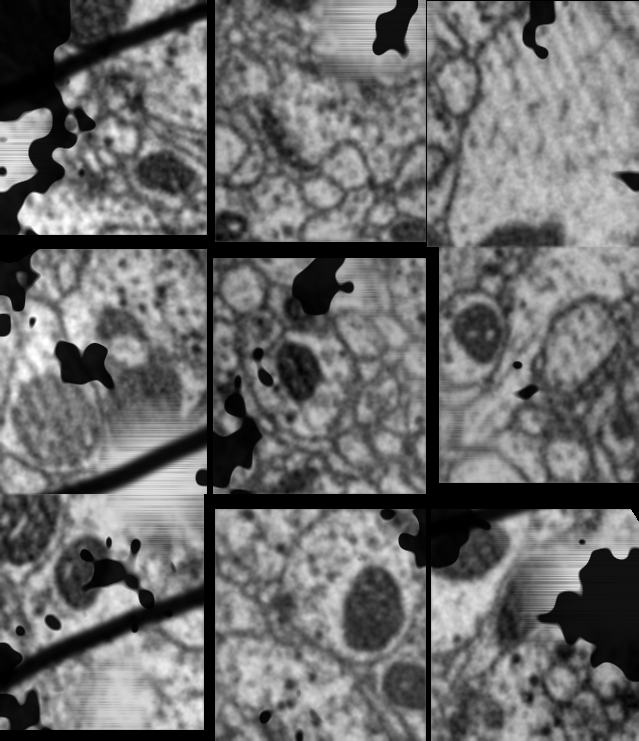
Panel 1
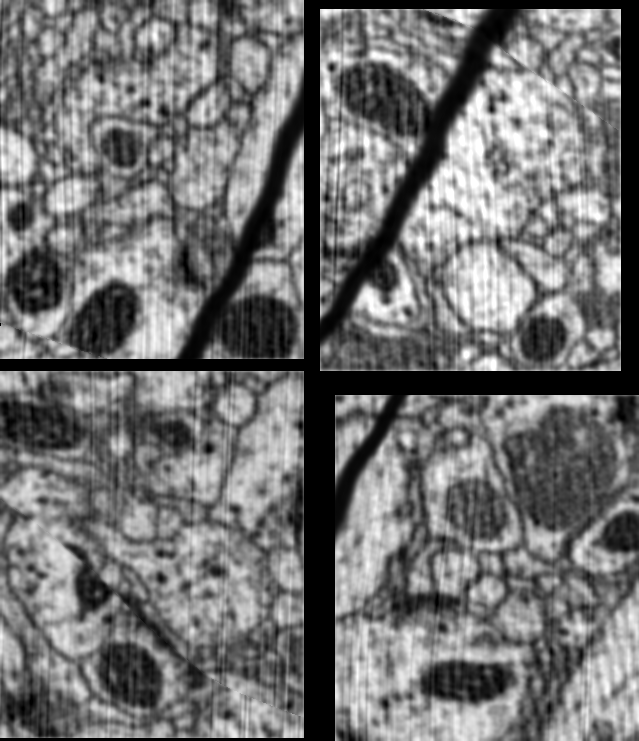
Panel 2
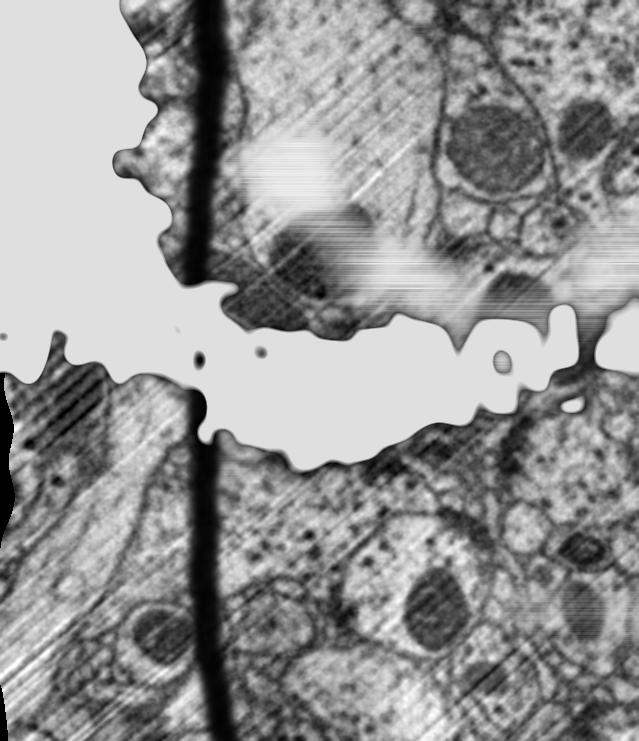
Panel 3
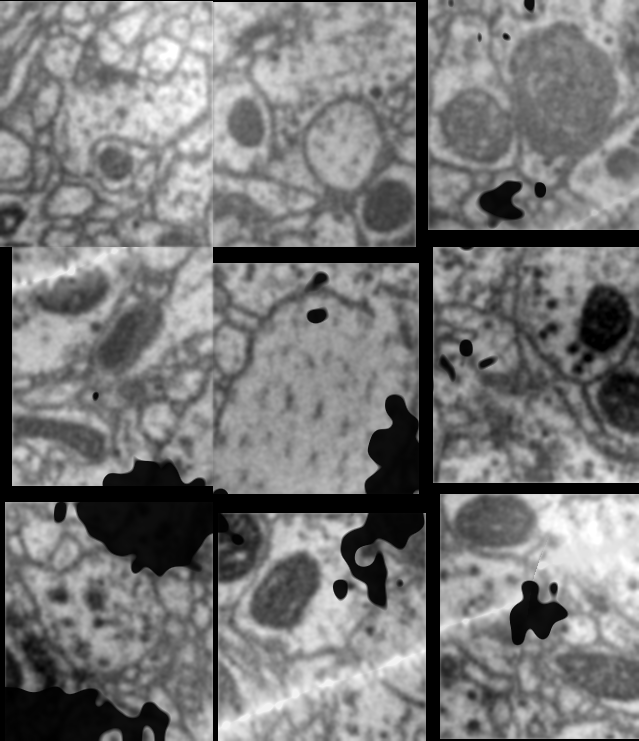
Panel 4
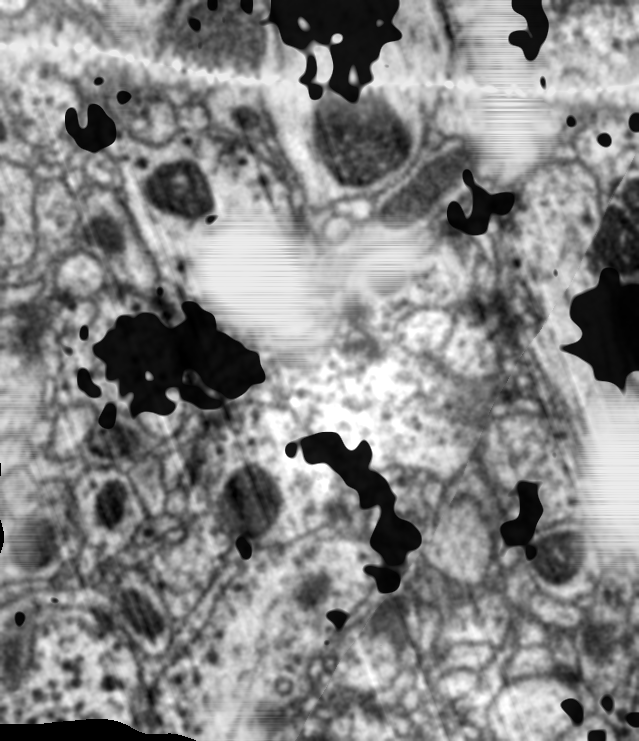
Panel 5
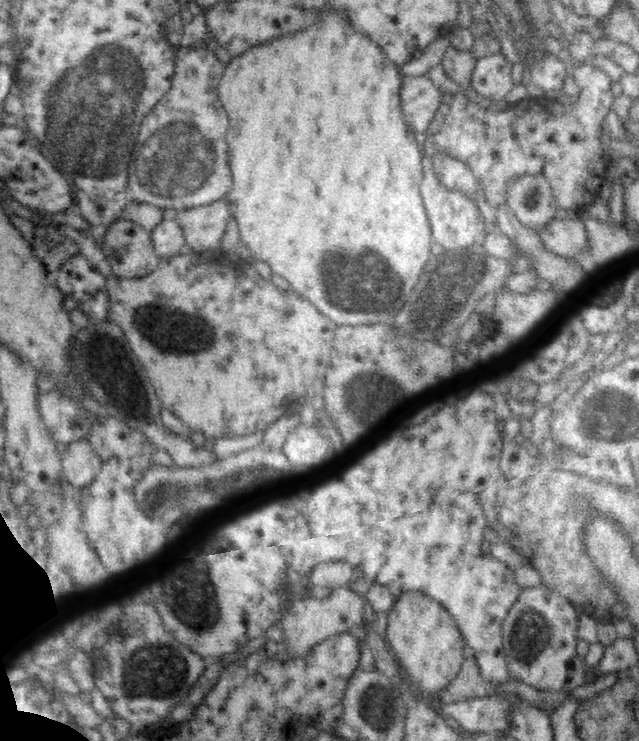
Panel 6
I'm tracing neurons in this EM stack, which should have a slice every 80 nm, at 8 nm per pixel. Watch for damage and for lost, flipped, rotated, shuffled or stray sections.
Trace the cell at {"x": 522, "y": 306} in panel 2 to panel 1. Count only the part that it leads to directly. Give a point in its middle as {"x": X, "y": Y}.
{"x": 583, "y": 339}

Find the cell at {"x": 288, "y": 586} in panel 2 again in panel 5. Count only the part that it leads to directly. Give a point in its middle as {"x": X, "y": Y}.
{"x": 73, "y": 423}

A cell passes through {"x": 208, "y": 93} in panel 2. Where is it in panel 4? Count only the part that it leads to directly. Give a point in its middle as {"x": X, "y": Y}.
{"x": 196, "y": 142}

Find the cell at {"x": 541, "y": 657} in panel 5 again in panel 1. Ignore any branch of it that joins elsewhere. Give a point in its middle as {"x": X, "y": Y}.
{"x": 526, "y": 452}

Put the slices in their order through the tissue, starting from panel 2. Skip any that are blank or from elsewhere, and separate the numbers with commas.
2, 4, 6, 1, 3, 5

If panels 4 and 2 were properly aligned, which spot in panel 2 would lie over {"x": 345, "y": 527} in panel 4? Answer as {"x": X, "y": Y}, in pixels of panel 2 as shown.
{"x": 155, "y": 251}

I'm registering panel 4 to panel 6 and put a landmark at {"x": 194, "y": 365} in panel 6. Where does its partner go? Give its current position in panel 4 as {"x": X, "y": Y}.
{"x": 52, "y": 320}

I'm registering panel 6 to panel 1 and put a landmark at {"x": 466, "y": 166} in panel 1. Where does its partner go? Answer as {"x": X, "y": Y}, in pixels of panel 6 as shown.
{"x": 409, "y": 183}

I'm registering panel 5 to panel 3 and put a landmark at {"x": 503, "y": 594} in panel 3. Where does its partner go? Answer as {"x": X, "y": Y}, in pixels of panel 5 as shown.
{"x": 188, "y": 485}

